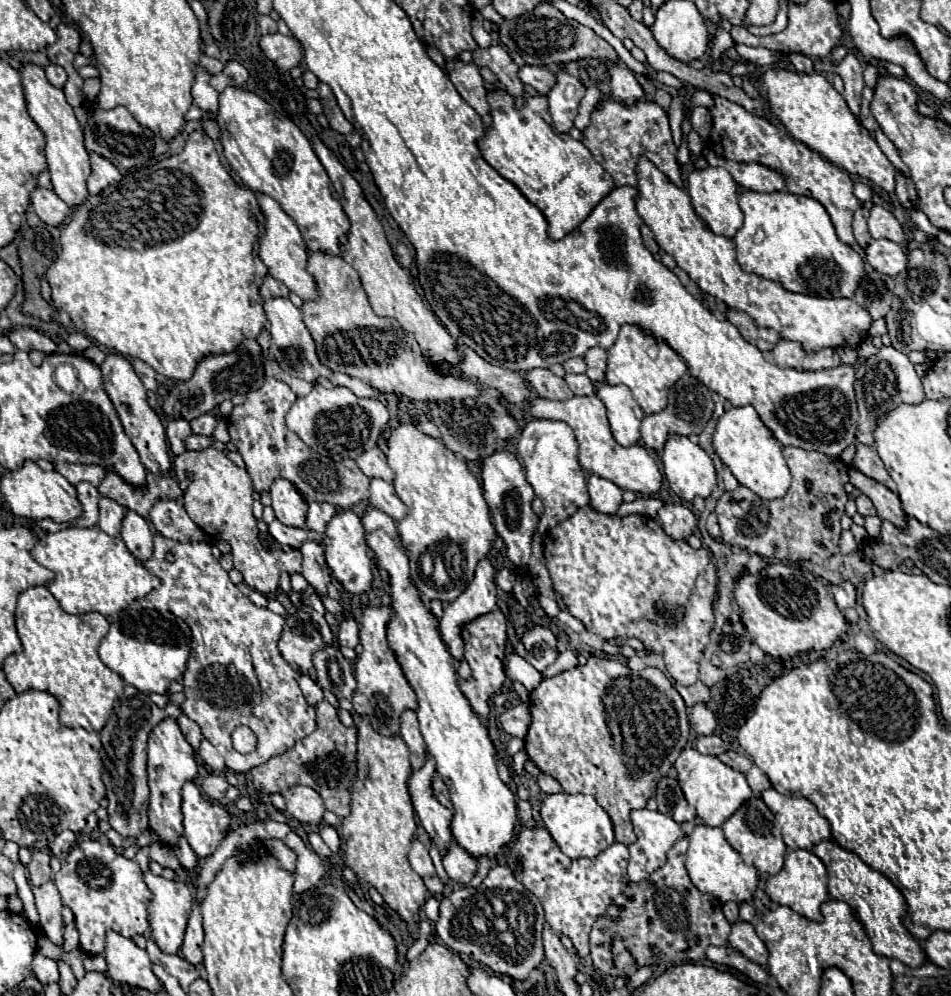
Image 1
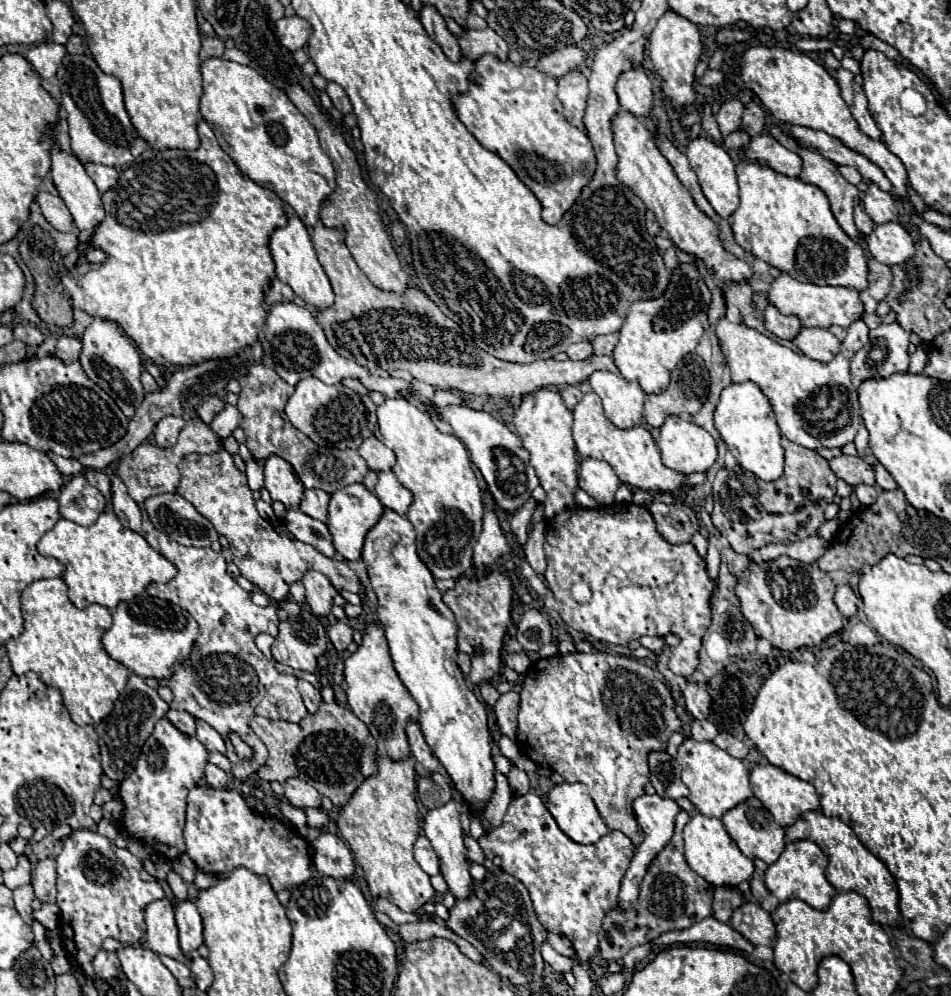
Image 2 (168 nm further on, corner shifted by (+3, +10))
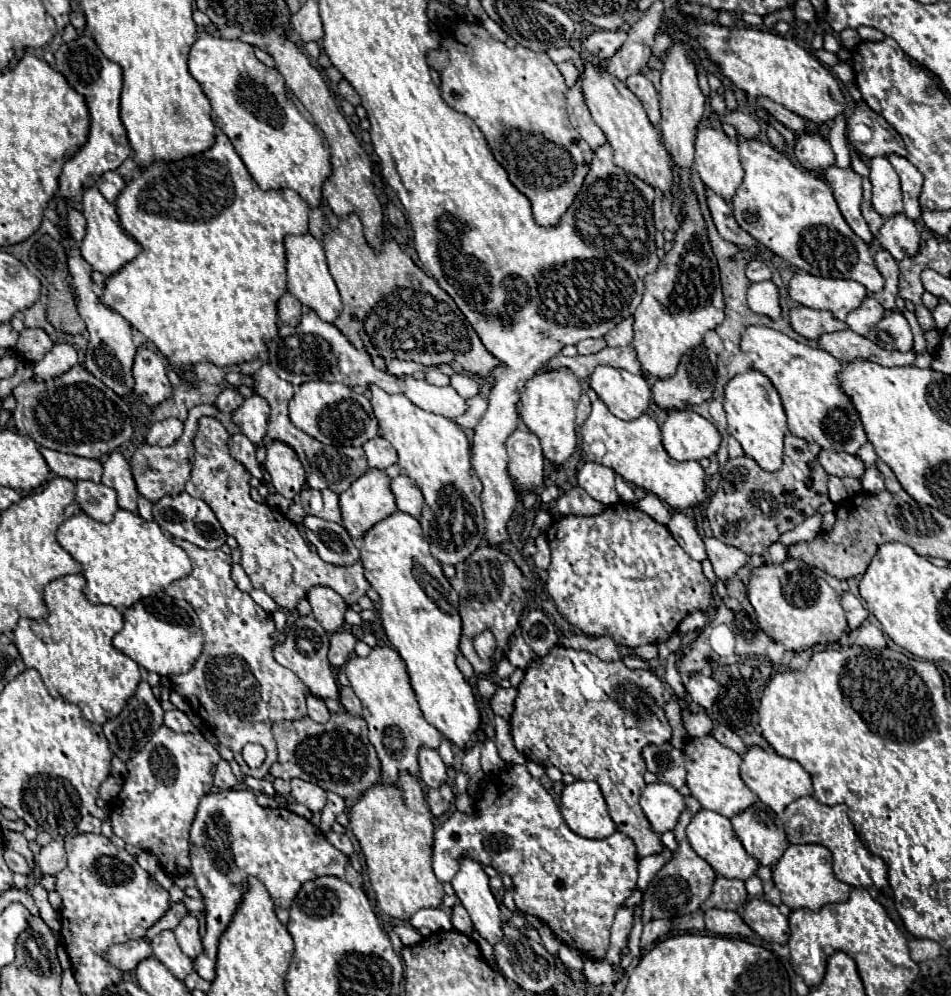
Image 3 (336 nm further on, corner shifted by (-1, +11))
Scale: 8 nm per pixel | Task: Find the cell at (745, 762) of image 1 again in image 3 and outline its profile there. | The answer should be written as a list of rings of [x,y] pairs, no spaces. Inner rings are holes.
[[[719,725],[715,731],[713,731],[713,735],[715,735],[715,739],[719,741],[719,743],[723,743],[725,747],[729,747],[729,749],[733,749],[735,753],[739,753],[739,755],[743,755],[745,753],[745,743],[741,741],[741,737],[737,735],[737,733],[733,733],[729,727],[723,727],[723,725]]]

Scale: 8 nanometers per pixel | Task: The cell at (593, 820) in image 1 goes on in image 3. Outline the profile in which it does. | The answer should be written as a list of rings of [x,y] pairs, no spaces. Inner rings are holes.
[[[575,781],[561,793],[561,813],[571,831],[587,839],[605,839],[615,833],[605,797],[597,783]]]

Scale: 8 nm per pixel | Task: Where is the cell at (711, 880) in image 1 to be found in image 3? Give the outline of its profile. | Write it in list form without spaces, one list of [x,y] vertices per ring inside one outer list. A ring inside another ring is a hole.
[[[701,809],[699,813],[695,813],[695,817],[691,819],[691,823],[687,825],[687,839],[689,839],[691,847],[695,849],[695,853],[699,857],[703,857],[723,877],[745,881],[751,875],[755,875],[755,871],[759,867],[759,863],[743,849],[741,841],[735,837],[731,821],[727,817],[715,813],[715,811]]]

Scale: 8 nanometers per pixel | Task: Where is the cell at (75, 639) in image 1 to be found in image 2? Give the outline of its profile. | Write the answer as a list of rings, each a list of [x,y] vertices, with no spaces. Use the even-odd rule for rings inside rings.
[[[61,578],[37,580],[21,592],[25,632],[5,644],[13,672],[17,676],[35,672],[47,686],[59,688],[71,720],[79,726],[101,722],[127,684],[129,670],[113,660],[101,646],[103,632],[111,626],[105,606],[89,604],[79,610],[67,598],[67,584]]]

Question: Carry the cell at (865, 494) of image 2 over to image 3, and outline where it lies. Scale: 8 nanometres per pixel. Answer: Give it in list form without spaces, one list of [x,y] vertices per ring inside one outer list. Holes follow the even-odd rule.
[[[869,467],[865,469],[865,475],[861,477],[861,485],[867,493],[879,493],[885,489],[885,483],[883,483],[883,473],[877,469],[877,467]]]

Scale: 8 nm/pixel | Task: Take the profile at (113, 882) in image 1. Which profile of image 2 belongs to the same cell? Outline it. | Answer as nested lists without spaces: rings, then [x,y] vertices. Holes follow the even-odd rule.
[[[77,830],[71,836],[63,838],[63,848],[61,854],[57,856],[57,906],[61,908],[59,930],[69,962],[79,966],[79,970],[89,978],[93,974],[91,960],[101,950],[101,942],[113,936],[125,944],[137,944],[145,936],[145,922],[143,922],[145,906],[165,896],[159,882],[145,882],[141,878],[139,868],[141,862],[131,852],[119,850],[109,838],[93,830]]]

